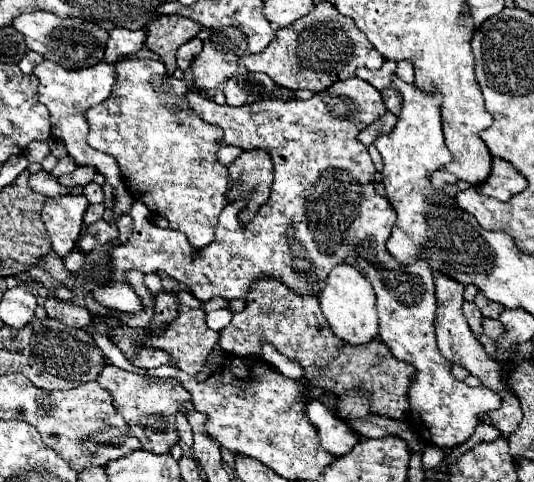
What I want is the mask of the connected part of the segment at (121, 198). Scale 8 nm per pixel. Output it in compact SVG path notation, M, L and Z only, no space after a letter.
M43 60L35 70L33 74L41 80L39 84L39 102L45 104L51 112L51 132L53 136L61 138L65 142L65 148L67 152L77 160L79 166L97 166L99 172L107 178L107 182L103 184L103 192L105 192L105 220L107 222L115 222L119 214L123 212L129 212L131 208L131 194L127 192L127 186L121 178L121 172L117 168L117 162L113 160L113 156L109 154L103 154L95 148L89 146L87 142L87 134L89 134L89 124L87 124L87 118L85 118L85 112L107 100L109 98L109 92L113 90L115 86L115 66L113 64L107 64L107 62L99 62L91 68L83 68L83 70L77 70L77 72L69 72L65 68L61 68L59 64L53 64L51 60Z

